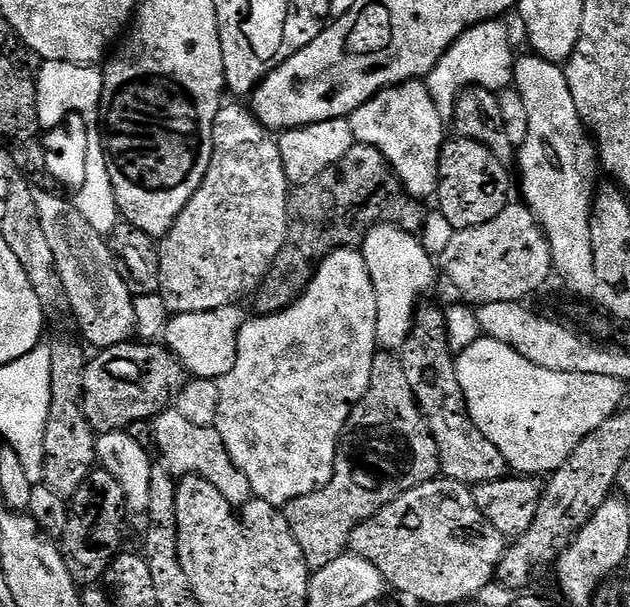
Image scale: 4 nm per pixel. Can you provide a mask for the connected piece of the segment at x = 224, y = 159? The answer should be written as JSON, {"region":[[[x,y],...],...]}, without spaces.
{"region":[[[224,105],[220,107],[217,115],[217,121],[213,125],[213,157],[209,165],[209,173],[205,173],[205,181],[195,190],[195,196],[191,198],[189,205],[179,214],[174,226],[162,238],[159,243],[159,256],[161,257],[161,292],[164,303],[171,315],[180,315],[181,313],[205,313],[213,309],[222,307],[234,307],[246,295],[254,296],[262,288],[263,279],[269,273],[277,253],[287,240],[287,196],[289,194],[289,184],[285,165],[281,161],[281,149],[279,148],[278,138],[272,132],[268,131],[254,114],[246,106],[230,107]]]}

